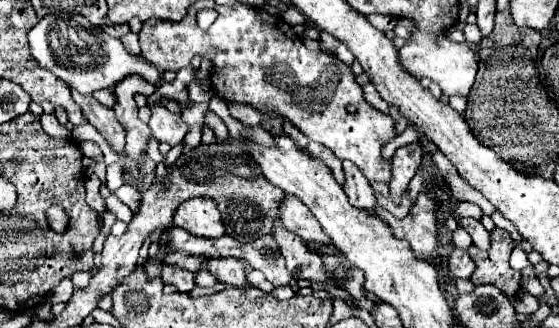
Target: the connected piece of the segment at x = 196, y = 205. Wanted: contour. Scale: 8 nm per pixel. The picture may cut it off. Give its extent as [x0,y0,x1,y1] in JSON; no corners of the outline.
[173,197,225,239]

